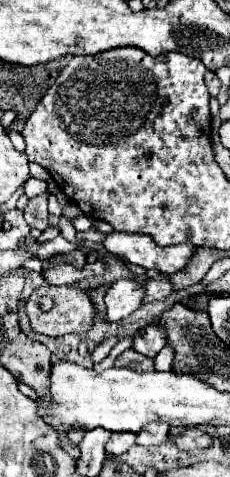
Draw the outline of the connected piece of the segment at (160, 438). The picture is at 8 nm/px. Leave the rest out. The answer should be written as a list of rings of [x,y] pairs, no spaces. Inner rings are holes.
[[[150,423],[138,433],[136,443],[144,445],[144,447],[158,447],[168,441],[168,431],[170,431],[170,427],[164,423]]]

